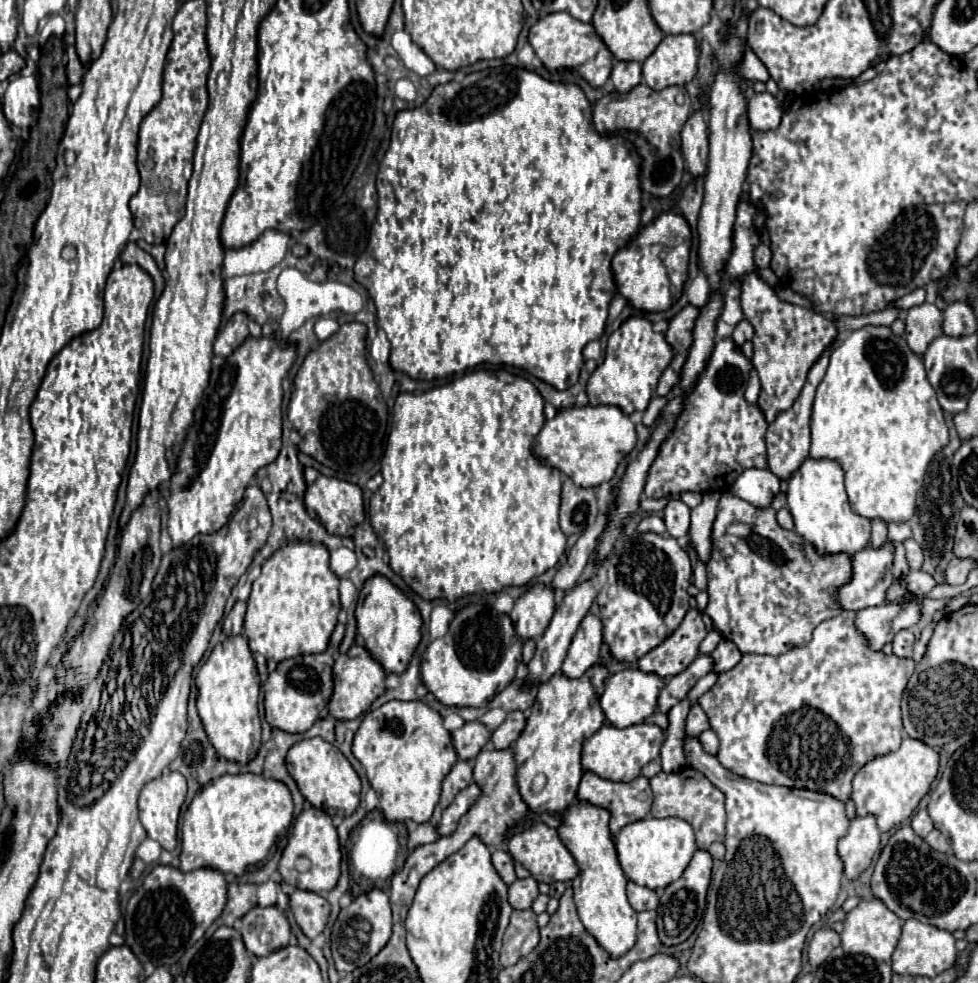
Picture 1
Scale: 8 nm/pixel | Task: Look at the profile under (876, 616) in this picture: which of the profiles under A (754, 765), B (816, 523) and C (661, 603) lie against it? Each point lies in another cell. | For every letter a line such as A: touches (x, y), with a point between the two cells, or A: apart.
A: touches (863, 635)
B: apart
C: apart

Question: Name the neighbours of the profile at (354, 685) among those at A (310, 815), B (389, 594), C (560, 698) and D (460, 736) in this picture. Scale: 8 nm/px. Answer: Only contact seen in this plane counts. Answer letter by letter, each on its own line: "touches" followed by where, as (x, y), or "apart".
A: apart
B: touches (372, 658)
C: apart
D: apart

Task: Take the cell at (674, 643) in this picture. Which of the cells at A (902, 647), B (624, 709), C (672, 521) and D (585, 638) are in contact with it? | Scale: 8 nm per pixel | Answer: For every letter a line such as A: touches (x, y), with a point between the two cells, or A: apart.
A: apart
B: touches (649, 673)
C: apart
D: apart

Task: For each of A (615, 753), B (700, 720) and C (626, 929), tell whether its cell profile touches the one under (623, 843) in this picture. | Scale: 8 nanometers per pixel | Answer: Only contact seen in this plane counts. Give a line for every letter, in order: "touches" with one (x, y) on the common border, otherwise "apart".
A: apart
B: apart
C: touches (618, 860)

